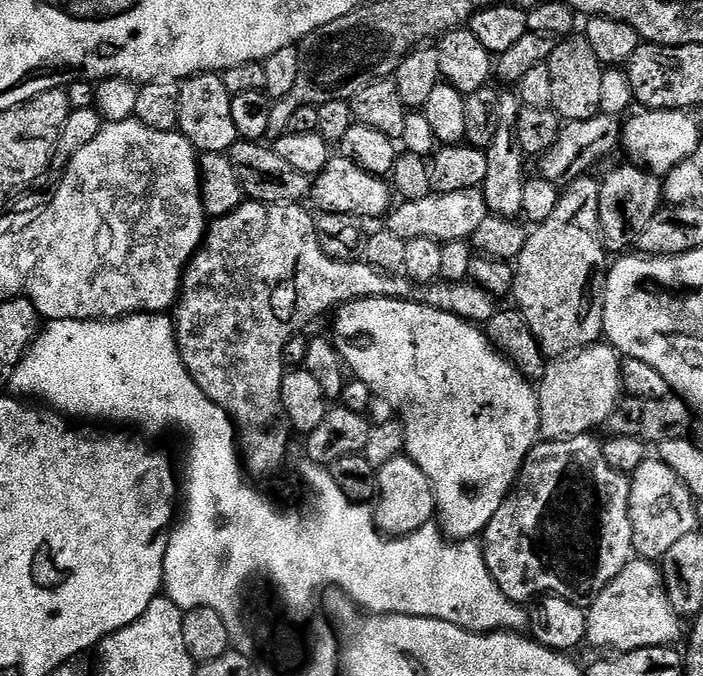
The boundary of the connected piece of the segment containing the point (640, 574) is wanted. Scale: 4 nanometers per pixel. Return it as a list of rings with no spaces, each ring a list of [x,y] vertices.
[[[633,558],[625,566],[620,574],[613,580],[608,580],[596,596],[596,601],[586,612],[588,630],[586,633],[587,643],[596,648],[613,648],[616,654],[631,654],[639,648],[662,648],[675,645],[676,639],[683,637],[686,632],[686,624],[680,615],[670,604],[670,598],[666,594],[663,571],[653,561]]]

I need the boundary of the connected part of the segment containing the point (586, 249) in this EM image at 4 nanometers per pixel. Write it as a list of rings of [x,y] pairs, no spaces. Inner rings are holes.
[[[585,174],[579,176],[577,180],[567,185],[559,193],[557,198],[557,206],[551,211],[550,218],[541,224],[535,225],[529,231],[526,238],[526,246],[522,246],[522,254],[518,254],[518,258],[514,262],[514,271],[516,277],[512,283],[511,295],[516,296],[514,300],[515,307],[520,309],[521,314],[526,318],[526,326],[530,326],[530,330],[534,334],[534,338],[540,343],[540,348],[544,351],[545,357],[555,358],[557,356],[565,356],[567,352],[576,352],[580,348],[586,348],[589,344],[595,344],[604,335],[604,277],[610,267],[610,256],[605,251],[603,238],[600,236],[599,228],[599,192],[600,184],[595,180],[592,181],[591,175]]]

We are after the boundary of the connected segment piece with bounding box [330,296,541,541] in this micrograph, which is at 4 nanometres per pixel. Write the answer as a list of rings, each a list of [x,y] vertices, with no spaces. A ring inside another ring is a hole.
[[[371,296],[365,300],[351,300],[349,304],[341,304],[335,309],[332,320],[330,339],[335,344],[337,354],[340,355],[347,371],[366,386],[370,386],[373,397],[377,401],[385,400],[393,408],[395,415],[404,424],[406,430],[406,449],[411,453],[412,461],[430,478],[432,489],[436,495],[436,510],[438,524],[445,537],[453,541],[471,540],[479,537],[484,528],[494,518],[498,508],[508,493],[516,487],[520,476],[520,468],[525,458],[541,439],[540,435],[540,397],[533,381],[514,370],[505,356],[496,351],[495,346],[488,341],[487,335],[477,325],[469,320],[458,318],[454,314],[446,314],[442,310],[434,310],[425,304],[417,304],[415,300],[391,300],[385,296]]]

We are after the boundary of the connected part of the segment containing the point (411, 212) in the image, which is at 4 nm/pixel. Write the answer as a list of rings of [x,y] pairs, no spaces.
[[[481,189],[458,190],[454,194],[437,192],[397,203],[386,217],[386,228],[403,240],[430,238],[439,240],[441,244],[449,244],[455,240],[471,241],[474,230],[478,230],[479,224],[489,215]]]

